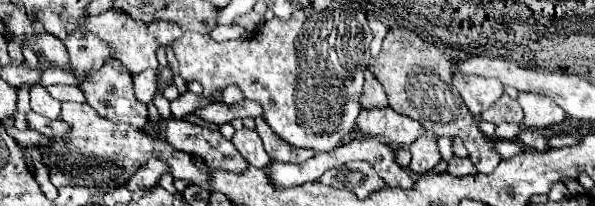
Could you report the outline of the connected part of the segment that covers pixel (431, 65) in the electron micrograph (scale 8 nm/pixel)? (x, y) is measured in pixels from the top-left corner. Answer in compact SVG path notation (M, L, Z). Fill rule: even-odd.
M389 29L379 59L373 61L371 71L387 93L389 107L401 115L419 121L435 137L459 135L467 147L467 155L477 167L478 173L493 172L501 161L485 141L481 129L467 111L461 95L451 85L451 57L433 43L423 41L415 31ZM485 163L485 165L483 165Z

